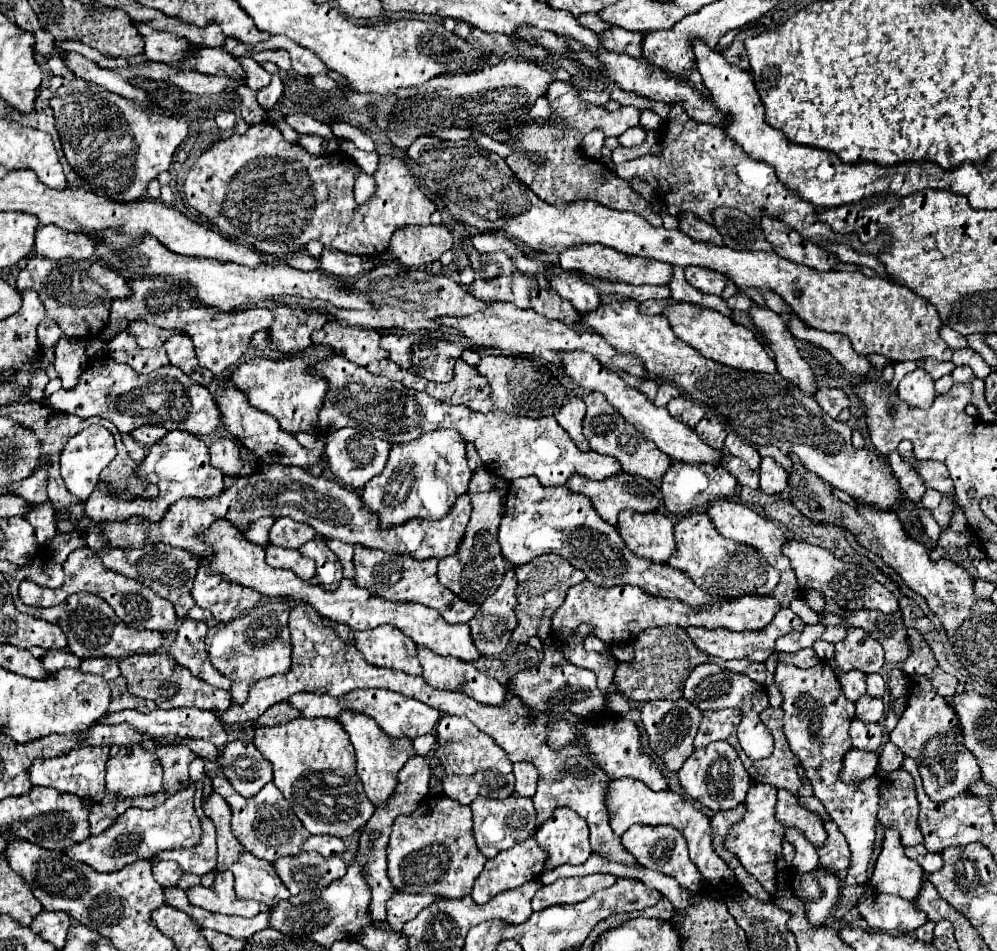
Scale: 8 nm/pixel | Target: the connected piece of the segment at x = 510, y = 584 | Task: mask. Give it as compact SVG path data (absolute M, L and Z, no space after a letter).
M513 563L505 565L505 579L497 593L489 597L481 607L477 617L469 621L471 625L471 637L483 657L497 655L501 653L513 633L513 627L517 627L517 617L515 617L515 587L517 587L517 577L515 577L515 567Z

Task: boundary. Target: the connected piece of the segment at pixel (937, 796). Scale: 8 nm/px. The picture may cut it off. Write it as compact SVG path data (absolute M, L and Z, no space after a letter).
M909 677L907 707L889 737L907 757L913 757L919 763L923 789L931 801L947 801L965 793L969 791L969 785L981 777L977 759L963 745L963 733L955 709L949 705L947 697L941 697L937 689L933 689L927 677Z

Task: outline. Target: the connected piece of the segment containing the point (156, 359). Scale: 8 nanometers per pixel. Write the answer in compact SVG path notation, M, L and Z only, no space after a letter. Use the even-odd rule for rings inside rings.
M127 331L119 333L109 343L109 357L117 363L129 365L135 373L151 373L167 363L163 349L143 349Z

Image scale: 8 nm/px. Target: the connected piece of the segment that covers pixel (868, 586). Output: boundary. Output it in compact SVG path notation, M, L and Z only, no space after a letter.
M787 539L787 543L781 547L781 551L791 559L791 567L797 575L797 583L799 583L801 591L805 591L805 589L821 591L825 597L833 599L839 607L851 609L851 611L877 609L883 613L895 613L899 607L895 595L889 589L885 589L881 583L877 583L867 569L863 569L855 563L841 561L841 559L833 557L827 549L809 545L807 541Z

